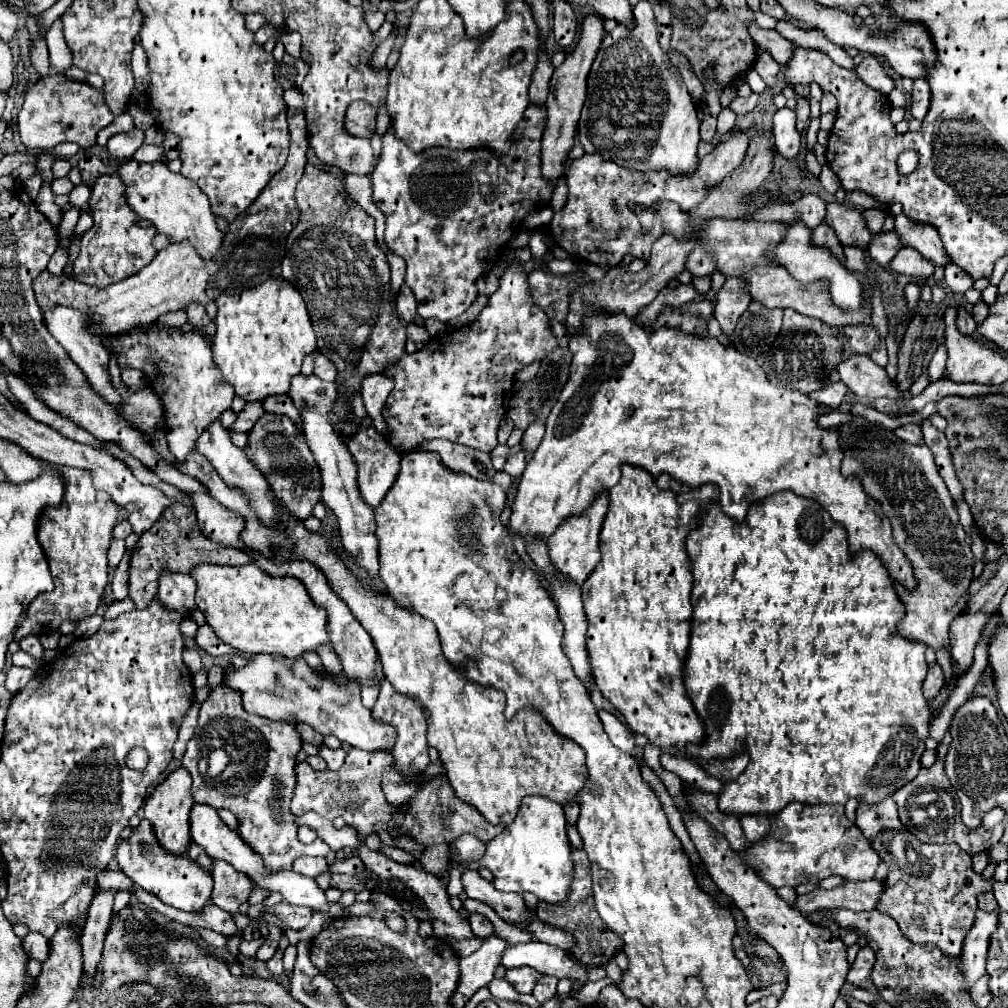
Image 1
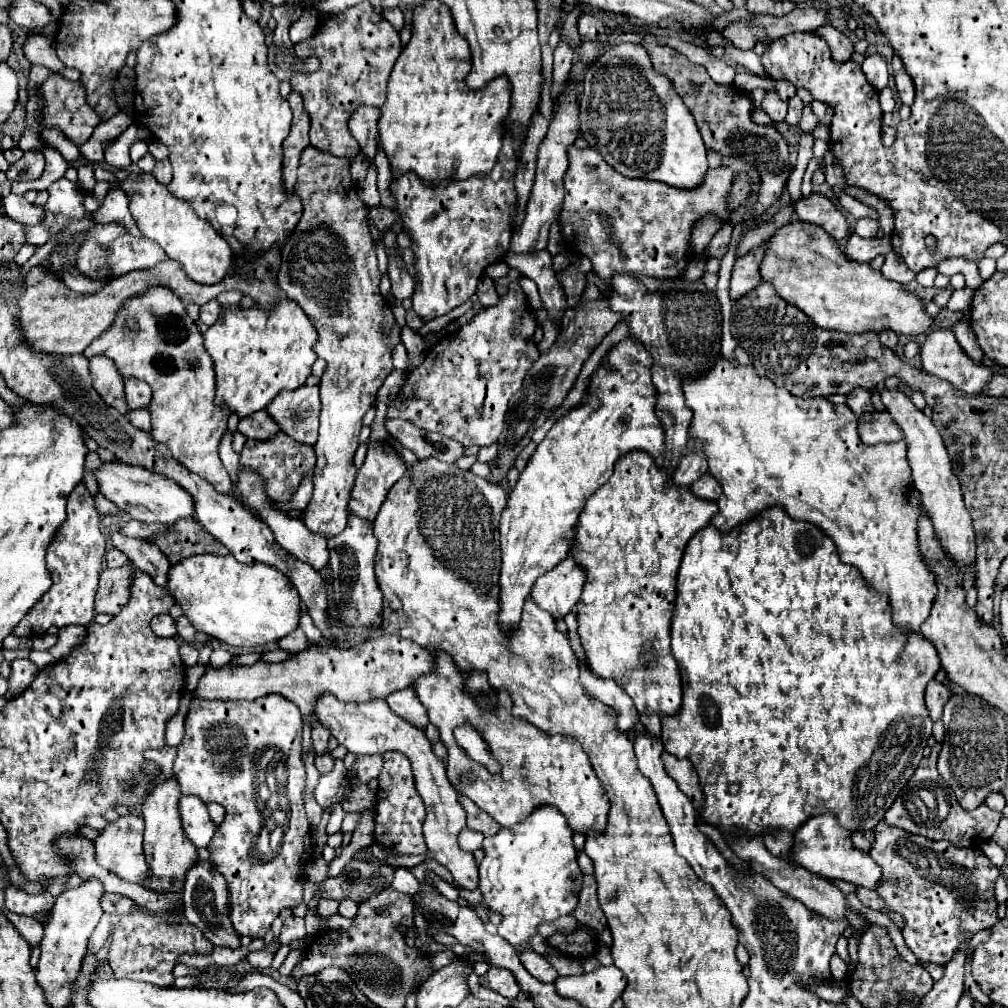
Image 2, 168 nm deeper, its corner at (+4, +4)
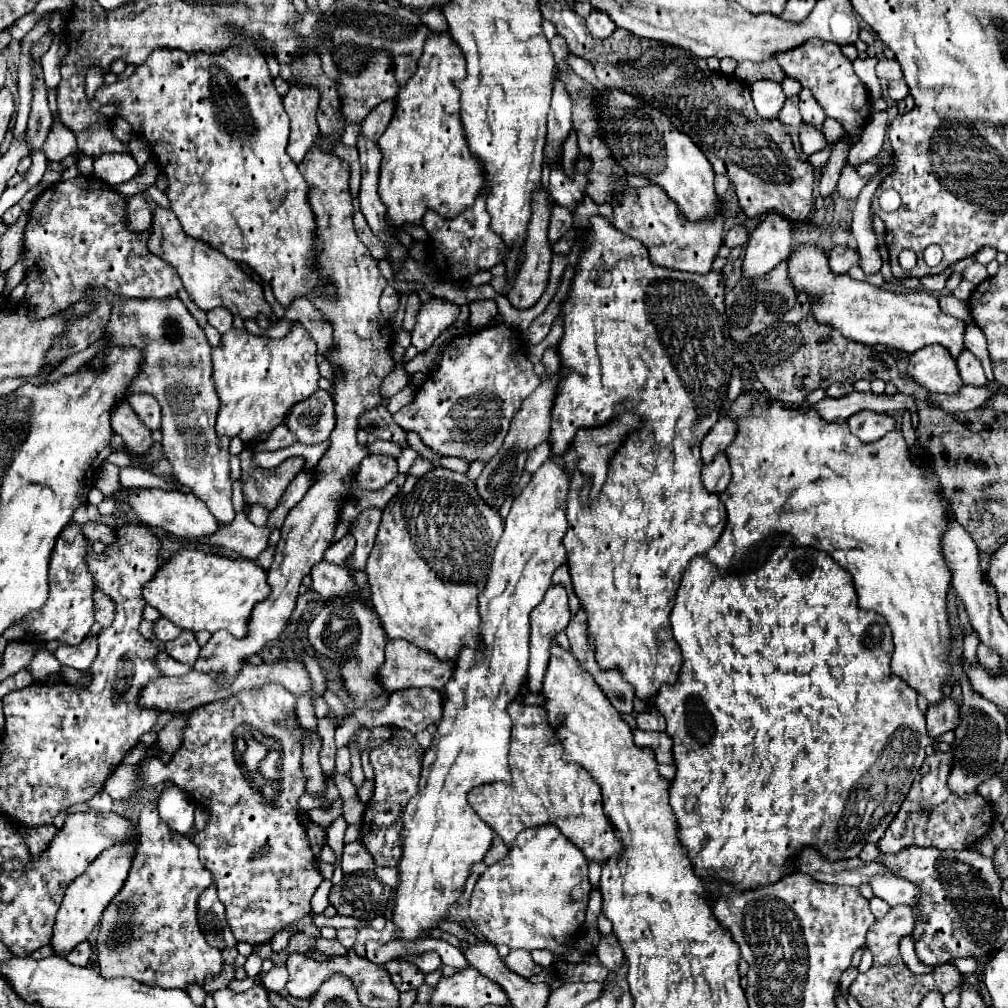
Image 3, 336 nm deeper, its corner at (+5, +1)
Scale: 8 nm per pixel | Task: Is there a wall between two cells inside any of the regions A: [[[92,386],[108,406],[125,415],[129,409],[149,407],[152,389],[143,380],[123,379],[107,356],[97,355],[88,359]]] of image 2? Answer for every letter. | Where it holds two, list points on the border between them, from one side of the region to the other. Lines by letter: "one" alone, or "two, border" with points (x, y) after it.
A: two, border (124, 379), (123, 393), (126, 405), (129, 408)

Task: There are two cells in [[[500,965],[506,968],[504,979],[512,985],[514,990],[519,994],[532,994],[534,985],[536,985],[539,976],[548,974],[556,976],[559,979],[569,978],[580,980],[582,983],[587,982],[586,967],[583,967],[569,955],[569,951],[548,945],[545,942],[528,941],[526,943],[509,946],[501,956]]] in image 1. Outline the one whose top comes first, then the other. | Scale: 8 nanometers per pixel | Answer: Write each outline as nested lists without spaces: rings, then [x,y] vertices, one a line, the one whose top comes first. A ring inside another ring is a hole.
[[[528,941],[509,946],[501,956],[500,965],[506,969],[528,966],[559,979],[569,978],[587,982],[586,967],[583,967],[569,955],[569,951],[548,945],[545,942]]]
[[[528,966],[521,968],[507,969],[504,974],[506,982],[512,985],[519,994],[532,994],[534,985],[539,980],[540,972]]]

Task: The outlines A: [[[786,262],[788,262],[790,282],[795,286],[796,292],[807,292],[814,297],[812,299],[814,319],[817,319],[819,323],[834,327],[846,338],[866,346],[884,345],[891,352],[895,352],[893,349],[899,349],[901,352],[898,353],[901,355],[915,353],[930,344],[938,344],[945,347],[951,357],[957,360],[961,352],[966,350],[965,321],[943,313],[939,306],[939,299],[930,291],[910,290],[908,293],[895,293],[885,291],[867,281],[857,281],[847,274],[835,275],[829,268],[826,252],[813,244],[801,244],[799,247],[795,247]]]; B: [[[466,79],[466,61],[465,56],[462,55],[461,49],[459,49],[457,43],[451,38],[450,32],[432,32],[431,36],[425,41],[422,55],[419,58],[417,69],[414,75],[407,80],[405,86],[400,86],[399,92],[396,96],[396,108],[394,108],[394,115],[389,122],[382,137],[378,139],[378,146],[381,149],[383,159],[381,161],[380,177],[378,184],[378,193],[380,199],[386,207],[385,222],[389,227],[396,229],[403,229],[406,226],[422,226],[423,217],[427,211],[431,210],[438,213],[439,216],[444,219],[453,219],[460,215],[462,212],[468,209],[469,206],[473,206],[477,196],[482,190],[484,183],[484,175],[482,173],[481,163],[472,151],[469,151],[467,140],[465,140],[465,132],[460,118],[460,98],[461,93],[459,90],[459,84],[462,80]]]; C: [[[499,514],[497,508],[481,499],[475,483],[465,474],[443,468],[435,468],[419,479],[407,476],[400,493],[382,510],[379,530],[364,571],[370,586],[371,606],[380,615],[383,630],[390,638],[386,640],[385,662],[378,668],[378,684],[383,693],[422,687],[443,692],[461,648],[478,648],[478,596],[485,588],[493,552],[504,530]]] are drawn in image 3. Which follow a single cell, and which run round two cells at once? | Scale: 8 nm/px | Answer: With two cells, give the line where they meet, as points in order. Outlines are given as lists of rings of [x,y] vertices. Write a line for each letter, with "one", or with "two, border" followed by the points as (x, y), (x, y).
A: one
B: one
C: two, border (390, 639), (404, 638), (421, 649), (430, 650), (438, 658), (451, 658), (453, 660)

